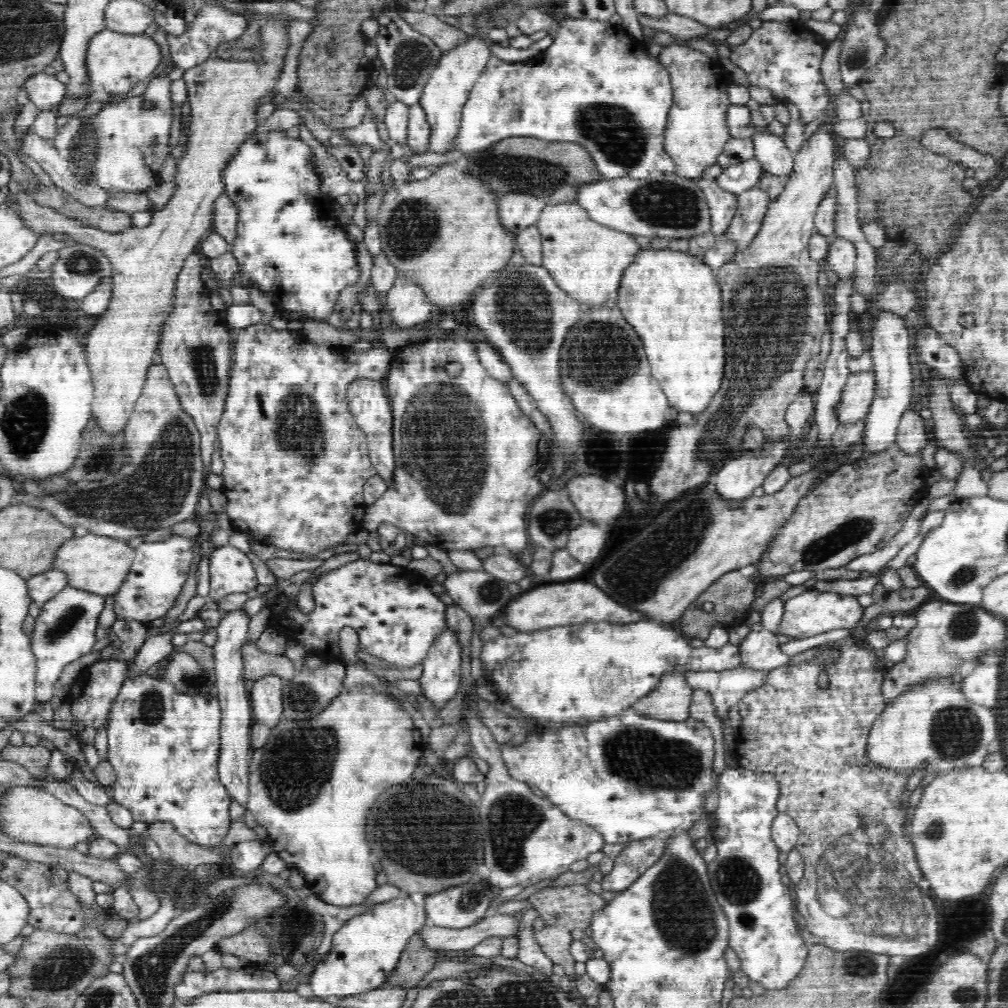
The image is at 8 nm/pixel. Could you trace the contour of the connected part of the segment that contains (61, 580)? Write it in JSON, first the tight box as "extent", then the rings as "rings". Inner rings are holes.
{"extent":[27,569,68,607],"rings":[[[46,569],[27,580],[30,599],[42,607],[56,593],[68,585],[68,575],[62,569]]]}

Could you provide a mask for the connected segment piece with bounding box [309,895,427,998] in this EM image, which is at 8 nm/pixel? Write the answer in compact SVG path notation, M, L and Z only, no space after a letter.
M402 895L387 902L378 903L366 909L360 916L348 920L333 935L332 949L315 966L309 984L314 990L314 996L354 996L382 987L388 976L397 967L402 952L406 949L411 936L426 926L427 914L425 907L418 906L408 895Z

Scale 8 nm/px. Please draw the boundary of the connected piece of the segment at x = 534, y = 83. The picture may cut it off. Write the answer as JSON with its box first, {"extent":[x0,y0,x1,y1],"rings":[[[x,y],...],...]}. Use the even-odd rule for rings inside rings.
{"extent":[454,18,676,179],"rings":[[[571,18],[562,20],[559,30],[554,34],[552,44],[543,52],[542,62],[530,64],[530,62],[509,63],[501,61],[500,58],[492,56],[487,60],[482,74],[474,83],[466,100],[465,108],[462,108],[461,130],[458,139],[454,140],[454,152],[468,154],[476,150],[490,148],[493,144],[502,139],[510,139],[516,136],[532,136],[533,138],[547,141],[574,141],[582,145],[594,159],[596,168],[602,173],[602,178],[613,179],[621,176],[632,177],[632,179],[642,179],[657,174],[676,175],[673,160],[667,155],[664,146],[665,131],[669,123],[669,110],[673,104],[673,88],[670,82],[669,72],[658,58],[650,58],[644,46],[638,46],[638,39],[630,40],[624,36],[622,38],[622,25],[612,25],[610,22],[592,20],[588,18]]]}

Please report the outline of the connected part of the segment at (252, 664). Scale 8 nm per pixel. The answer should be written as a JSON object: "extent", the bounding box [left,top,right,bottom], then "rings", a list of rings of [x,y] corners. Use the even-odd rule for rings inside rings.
{"extent":[241,638,296,682],"rings":[[[247,638],[242,644],[241,653],[245,679],[256,681],[274,675],[288,682],[296,672],[290,659],[266,653],[260,650],[255,643],[250,643]]]}

